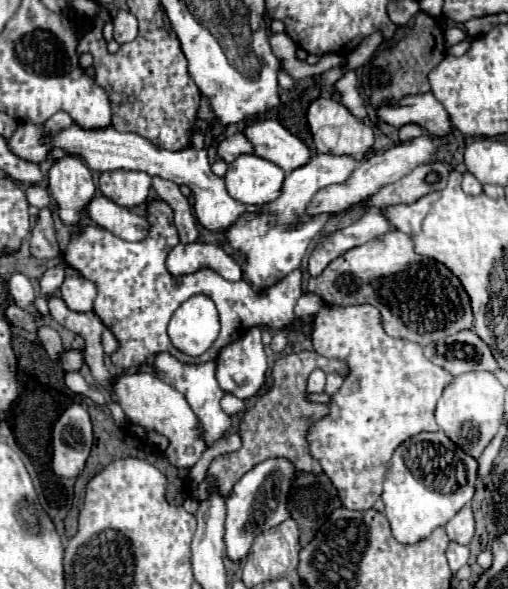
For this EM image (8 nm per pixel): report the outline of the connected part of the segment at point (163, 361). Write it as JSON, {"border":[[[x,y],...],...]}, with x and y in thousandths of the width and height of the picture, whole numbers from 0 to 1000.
{"border":[[[317,599],[317,603],[305,606],[305,637],[317,647],[341,654],[352,667],[364,671],[364,677],[376,688],[380,701],[392,708],[392,725],[404,739],[407,756],[423,752],[451,728],[455,711],[451,711],[451,705],[439,701],[439,694],[431,688],[431,677],[439,674],[439,664],[431,660],[427,643],[423,643],[423,613],[396,616],[396,620],[368,620],[368,616],[356,616],[356,613],[341,610],[333,599]]]}

